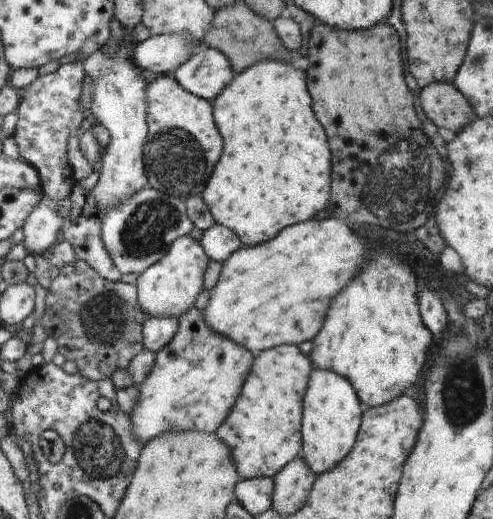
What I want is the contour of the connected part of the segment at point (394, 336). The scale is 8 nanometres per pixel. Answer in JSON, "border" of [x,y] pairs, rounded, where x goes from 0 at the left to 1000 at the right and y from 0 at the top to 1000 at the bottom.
{"border":[[[771,482],[759,505],[682,570],[665,624],[635,659],[629,692],[641,709],[714,732],[730,771],[765,784],[799,771],[852,728],[872,659],[876,647],[848,601],[840,528]]]}

